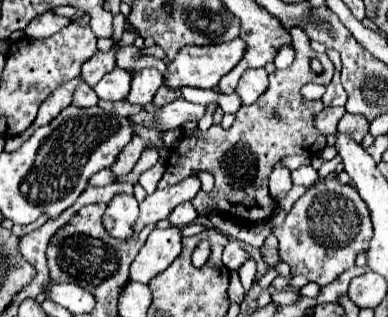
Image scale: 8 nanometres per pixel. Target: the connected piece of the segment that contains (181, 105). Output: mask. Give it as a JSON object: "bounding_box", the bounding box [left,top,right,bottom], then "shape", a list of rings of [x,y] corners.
{"bounding_box":[155,99,205,133],"shape":[[[177,99],[155,111],[155,131],[165,133],[169,129],[179,129],[187,121],[199,121],[205,113],[205,105],[193,105],[185,99]]]}

